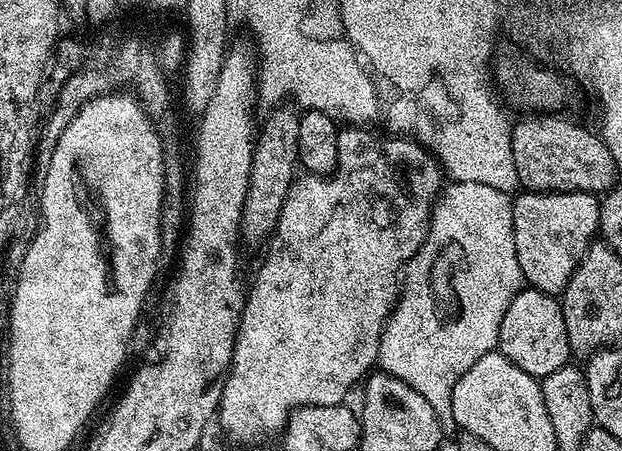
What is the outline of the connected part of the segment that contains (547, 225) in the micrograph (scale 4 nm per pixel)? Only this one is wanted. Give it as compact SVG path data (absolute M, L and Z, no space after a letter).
M532 192L521 193L514 205L514 237L516 254L522 267L525 283L540 292L560 294L568 286L582 256L590 248L598 232L599 197L593 192Z

